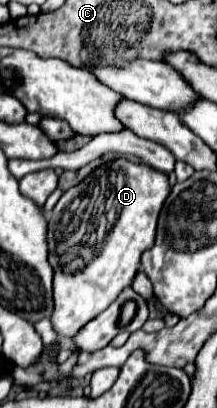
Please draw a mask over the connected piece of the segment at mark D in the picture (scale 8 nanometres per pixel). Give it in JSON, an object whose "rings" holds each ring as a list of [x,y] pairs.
{"rings":[[[119,158],[91,172],[81,184],[69,188],[55,204],[49,220],[49,262],[55,270],[53,298],[55,310],[51,316],[53,330],[57,336],[75,338],[75,334],[95,316],[99,316],[125,288],[131,286],[135,272],[139,270],[141,252],[153,246],[155,226],[159,210],[169,196],[171,186],[167,174],[151,170],[143,164],[133,164],[127,158]]]}

